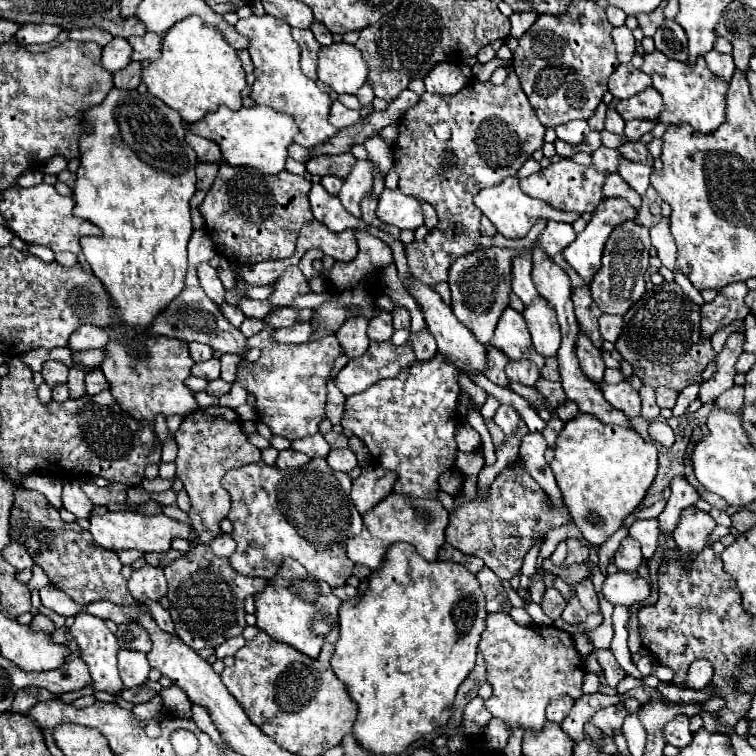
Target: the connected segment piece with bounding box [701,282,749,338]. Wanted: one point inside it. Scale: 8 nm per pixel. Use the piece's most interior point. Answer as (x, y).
(729, 305)

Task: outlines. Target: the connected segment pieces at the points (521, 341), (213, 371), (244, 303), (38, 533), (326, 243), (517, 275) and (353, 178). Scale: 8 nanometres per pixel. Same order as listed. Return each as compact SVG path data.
M505 308L505 312L501 314L491 346L503 350L513 360L521 358L533 360L539 370L545 366L545 358L531 348L531 334L523 324L523 316L513 308Z
M211 358L211 360L205 360L205 362L193 364L191 374L193 374L193 376L197 376L197 378L215 380L215 378L219 378L219 368L221 368L221 362L219 362L217 358Z
M243 299L240 302L240 309L246 316L263 319L272 311L272 303L268 299L262 301Z
M17 488L11 510L11 538L25 544L33 562L45 570L51 584L67 592L77 604L85 606L97 600L123 606L137 604L127 590L127 580L121 576L123 564L117 554L93 544L89 530L83 530L79 524L63 522L59 510L53 508L41 492Z
M313 220L303 224L303 228L299 230L299 238L297 238L297 256L295 260L301 260L299 256L311 248L319 248L323 250L327 256L333 256L335 260L343 260L349 262L357 256L357 242L355 242L355 232L353 230L345 230L341 234L335 234L331 230L327 230L321 222Z
M531 252L517 254L513 258L513 292L523 300L523 304L531 304L537 294L531 280Z
M359 160L355 164L351 176L345 178L345 184L339 192L339 198L341 198L341 202L343 202L343 206L349 214L353 214L357 218L361 216L359 202L371 186L373 186L373 176L371 176L371 170L369 170L369 162Z

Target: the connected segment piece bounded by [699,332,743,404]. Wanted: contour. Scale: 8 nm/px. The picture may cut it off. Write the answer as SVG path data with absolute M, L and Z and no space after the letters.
M735 332L727 338L723 350L717 354L717 370L715 374L701 384L699 390L699 400L703 404L715 402L725 390L733 386L733 376L735 376L735 362L741 356L741 346L743 346L743 334Z

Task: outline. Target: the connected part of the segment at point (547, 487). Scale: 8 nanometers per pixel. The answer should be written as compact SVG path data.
M530 433L523 438L519 448L519 456L530 476L533 476L541 488L553 498L555 506L563 506L563 500L561 500L561 492L555 484L555 478L553 478L553 472L549 468L549 464L545 462L543 458L543 452L547 450L547 442L545 438L541 436L541 433Z

